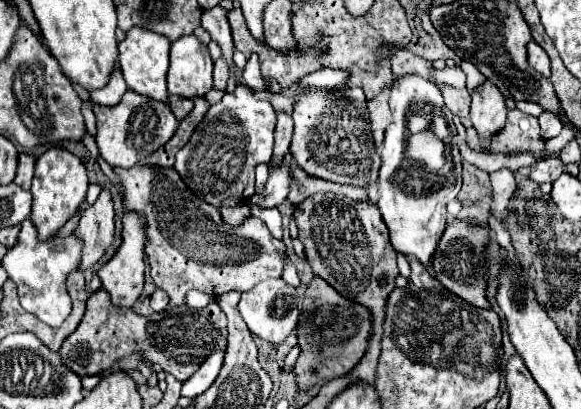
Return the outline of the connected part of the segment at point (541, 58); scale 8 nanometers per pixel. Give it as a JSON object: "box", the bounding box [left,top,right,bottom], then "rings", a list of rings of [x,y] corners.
{"box":[527,41,549,77],"rings":[[[529,41],[527,43],[527,63],[537,71],[541,73],[543,77],[549,77],[549,57],[547,53],[535,43],[535,41]]]}

